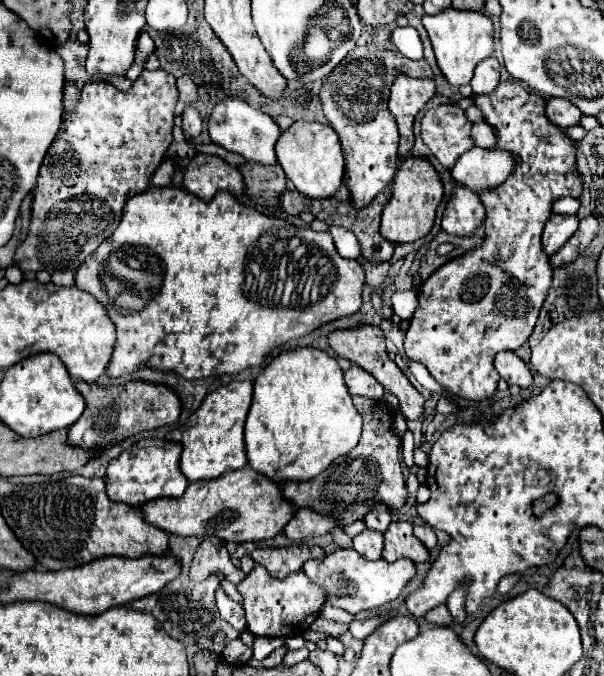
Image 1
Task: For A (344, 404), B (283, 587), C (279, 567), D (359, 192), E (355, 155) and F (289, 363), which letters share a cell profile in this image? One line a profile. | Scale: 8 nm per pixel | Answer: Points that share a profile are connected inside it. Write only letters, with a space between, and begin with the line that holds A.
A F
B
C
D E

